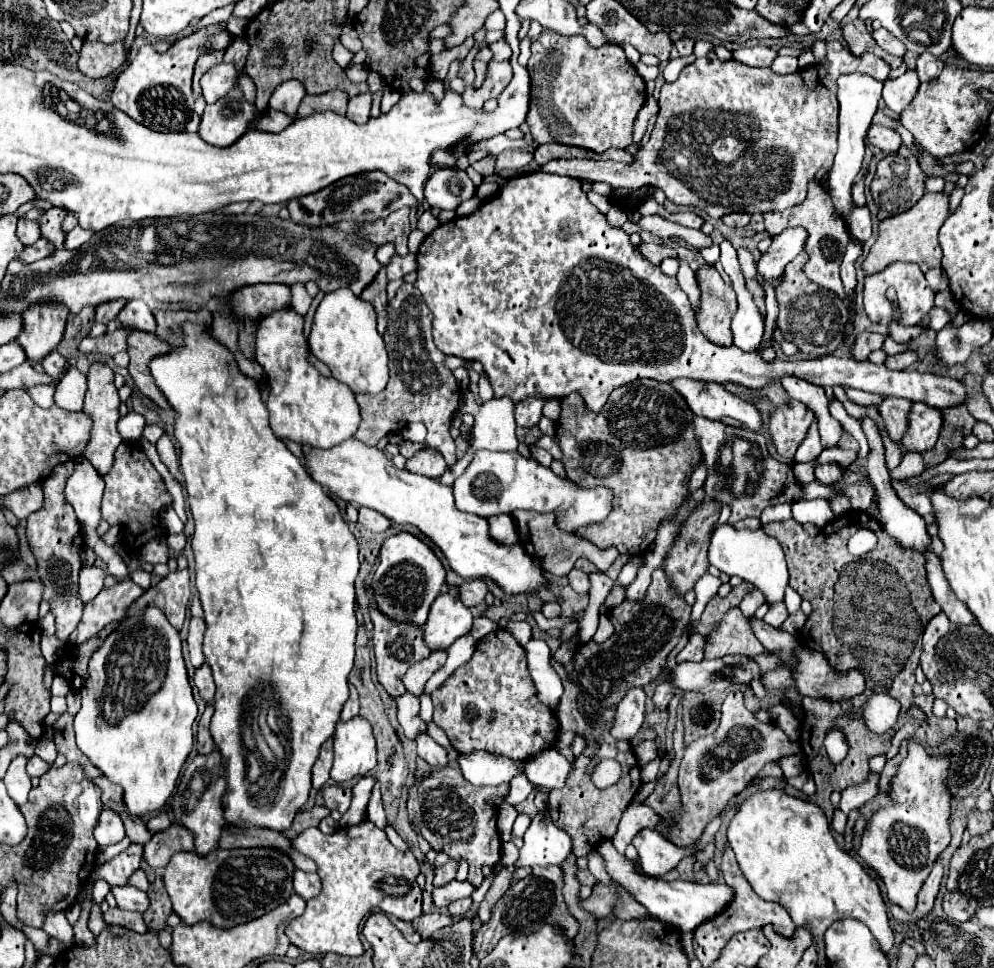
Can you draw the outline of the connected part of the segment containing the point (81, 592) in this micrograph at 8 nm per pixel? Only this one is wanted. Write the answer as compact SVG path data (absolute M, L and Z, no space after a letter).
M83 567L79 573L79 587L77 587L77 597L83 603L89 603L95 599L95 595L103 589L103 579L105 571L99 567Z

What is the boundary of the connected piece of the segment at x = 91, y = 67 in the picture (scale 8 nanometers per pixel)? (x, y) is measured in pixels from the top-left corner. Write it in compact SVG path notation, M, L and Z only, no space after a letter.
M85 41L79 53L79 71L89 79L107 77L123 63L123 57L125 57L123 43L103 45L103 43Z

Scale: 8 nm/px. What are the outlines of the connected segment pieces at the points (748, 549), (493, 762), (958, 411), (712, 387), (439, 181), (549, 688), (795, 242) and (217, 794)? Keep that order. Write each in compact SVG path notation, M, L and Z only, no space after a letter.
M717 525L715 533L711 537L711 545L709 545L709 563L729 577L737 575L743 581L753 583L757 589L761 589L765 593L769 603L783 601L783 593L785 593L787 581L789 581L785 555L783 555L779 541L775 537L767 535L763 529L737 531L731 525Z
M469 753L467 757L457 759L463 771L463 777L473 785L501 785L511 781L515 773L523 771L523 765L507 761L505 757L491 757L491 753Z
M963 405L943 409L941 415L943 415L943 427L939 433L939 441L931 451L927 451L923 455L927 467L939 465L941 461L945 461L949 457L951 449L961 447L963 437L969 435L973 431L973 425L975 425L975 417Z
M673 379L669 381L669 385L687 401L689 409L695 415L707 417L707 419L721 419L721 415L725 417L733 417L737 421L741 421L747 429L761 429L761 415L755 409L755 405L751 405L749 401L741 401L739 397L727 393L723 389L723 385L719 383L703 383L703 381L695 381L695 379Z
M437 169L425 183L425 201L435 209L457 209L461 201L467 201L475 195L475 187L465 171L461 169Z
M531 639L523 649L527 655L529 673L537 687L537 697L547 707L555 709L555 705L559 703L559 697L563 695L563 683L551 665L551 653L549 653L547 643Z
M787 229L787 233L781 233L779 237L773 237L771 247L761 255L757 261L757 273L769 281L783 275L783 269L789 261L793 261L803 251L805 241L803 229Z
M213 751L209 755L197 755L185 767L185 771L179 779L179 785L177 785L177 793L173 793L173 797L169 801L171 811L173 811L173 821L193 833L193 837L195 837L193 853L197 853L201 857L209 855L217 847L217 841L219 841L221 829L223 829L221 795L225 793L227 783L225 783L225 777L219 775L219 767L221 767L219 751Z

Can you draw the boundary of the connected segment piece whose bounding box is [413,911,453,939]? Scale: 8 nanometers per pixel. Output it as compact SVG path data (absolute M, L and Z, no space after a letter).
M433 911L433 913L427 913L427 915L417 917L417 919L413 921L413 927L421 933L423 939L427 939L433 931L437 931L437 929L441 929L441 927L447 927L447 925L451 925L451 923L453 923L453 919L451 919L449 915Z

